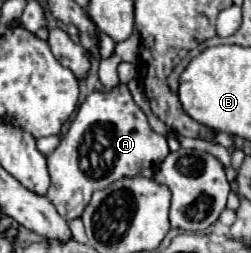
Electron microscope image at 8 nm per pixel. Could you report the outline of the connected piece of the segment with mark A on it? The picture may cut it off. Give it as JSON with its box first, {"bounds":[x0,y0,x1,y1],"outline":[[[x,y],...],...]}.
{"bounds":[47,85,167,219],"outline":[[[117,85],[111,91],[93,91],[81,103],[59,147],[47,157],[51,175],[47,199],[63,219],[81,217],[95,191],[109,187],[121,177],[139,175],[145,167],[157,169],[167,155],[167,139],[151,131],[145,113],[135,105],[127,85]]]}

